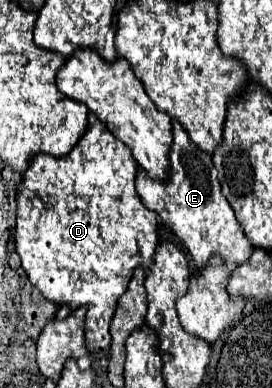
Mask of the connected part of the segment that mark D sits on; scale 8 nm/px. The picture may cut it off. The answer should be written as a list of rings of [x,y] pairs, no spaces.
[[[88,115],[88,129],[84,133],[84,137],[74,145],[74,149],[62,157],[50,157],[50,155],[36,155],[32,161],[30,161],[30,167],[28,171],[24,173],[24,181],[22,185],[18,187],[18,219],[16,219],[16,253],[20,255],[22,259],[22,267],[24,271],[28,273],[30,277],[30,283],[34,287],[40,289],[42,297],[48,299],[48,301],[54,301],[56,305],[62,305],[62,307],[68,307],[68,309],[76,309],[76,307],[88,307],[86,309],[86,347],[88,347],[88,353],[90,355],[100,355],[100,357],[108,357],[108,349],[110,349],[110,321],[112,321],[112,315],[114,315],[114,309],[116,309],[116,303],[118,299],[122,297],[122,293],[128,289],[128,281],[130,281],[130,275],[136,267],[150,267],[154,263],[154,253],[156,253],[156,247],[160,245],[160,237],[158,237],[158,219],[156,219],[156,213],[146,209],[142,199],[138,197],[136,193],[136,173],[138,173],[138,163],[136,159],[132,157],[130,149],[118,141],[108,129],[106,125],[96,117],[96,115]]]

